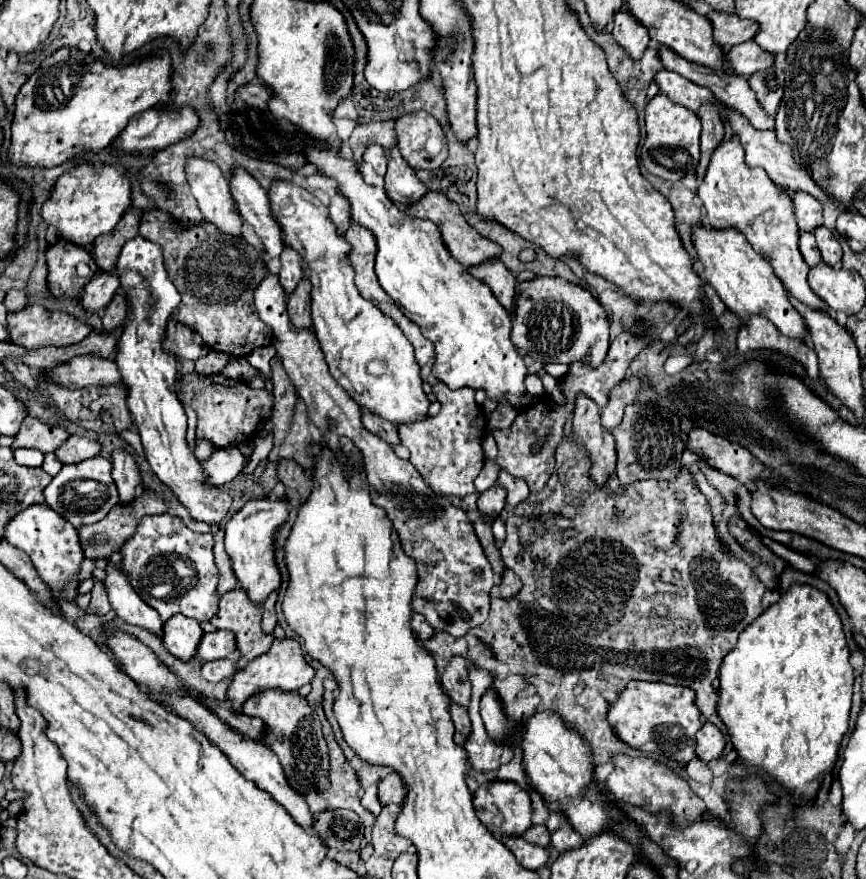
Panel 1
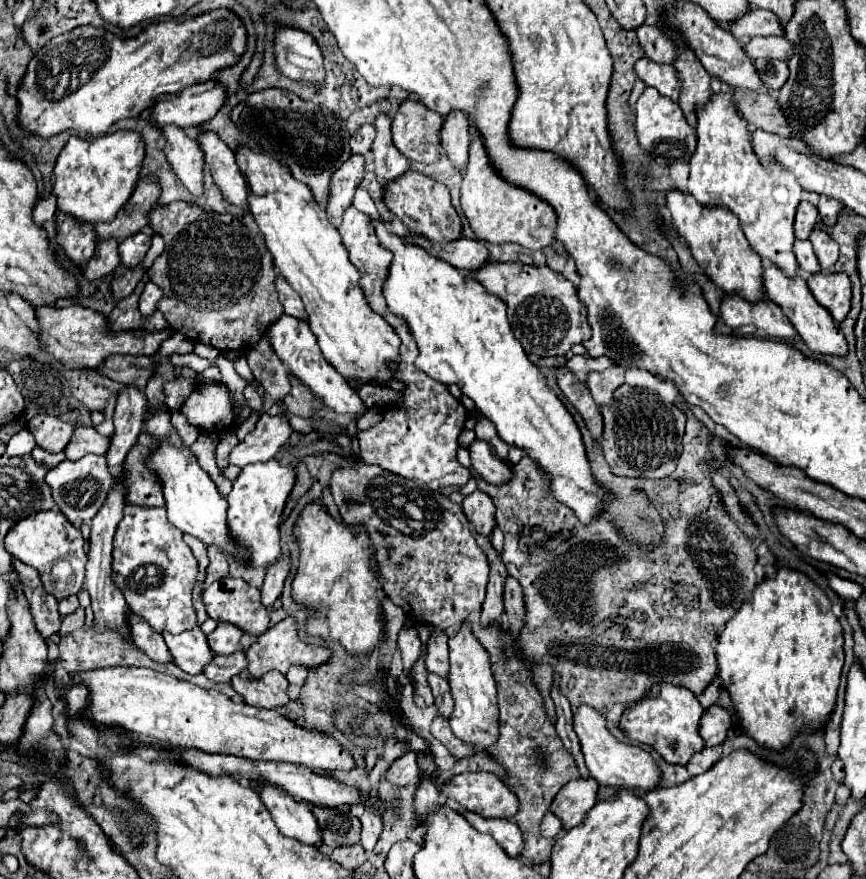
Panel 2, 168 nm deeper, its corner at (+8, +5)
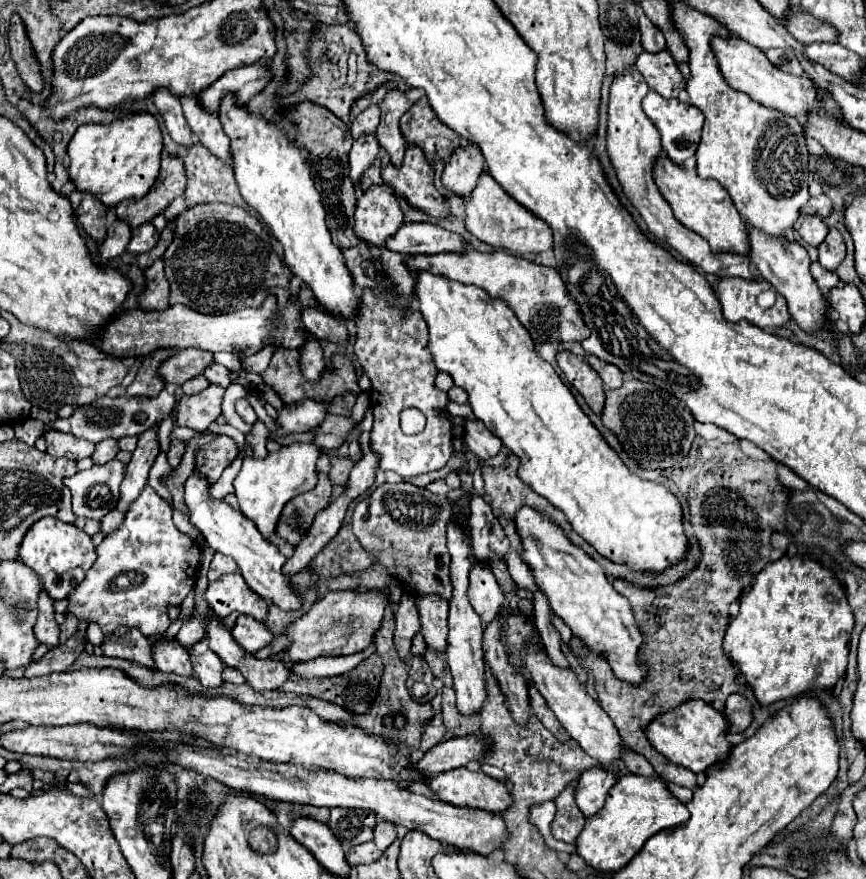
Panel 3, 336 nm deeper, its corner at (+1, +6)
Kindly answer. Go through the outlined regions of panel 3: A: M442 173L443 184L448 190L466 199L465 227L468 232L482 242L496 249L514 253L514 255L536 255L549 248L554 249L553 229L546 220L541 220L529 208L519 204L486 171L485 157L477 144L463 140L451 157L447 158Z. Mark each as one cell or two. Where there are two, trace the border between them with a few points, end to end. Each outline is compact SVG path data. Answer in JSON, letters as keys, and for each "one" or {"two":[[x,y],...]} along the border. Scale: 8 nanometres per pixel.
{"A":{"two":[[485,170],[476,181],[467,199]]}}

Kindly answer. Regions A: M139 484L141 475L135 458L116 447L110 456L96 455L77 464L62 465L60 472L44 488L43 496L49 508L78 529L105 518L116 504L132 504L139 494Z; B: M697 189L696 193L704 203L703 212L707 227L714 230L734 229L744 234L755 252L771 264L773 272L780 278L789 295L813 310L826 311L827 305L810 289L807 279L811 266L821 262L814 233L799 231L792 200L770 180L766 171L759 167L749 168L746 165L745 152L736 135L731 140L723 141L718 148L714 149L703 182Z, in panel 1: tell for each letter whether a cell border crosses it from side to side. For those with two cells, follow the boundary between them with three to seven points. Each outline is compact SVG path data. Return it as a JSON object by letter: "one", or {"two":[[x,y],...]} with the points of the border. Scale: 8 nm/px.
{"A":{"two":[[110,456],[112,464],[110,475],[115,484],[119,502]]},"B":{"two":[[799,231],[799,252],[804,261],[810,266]]}}

